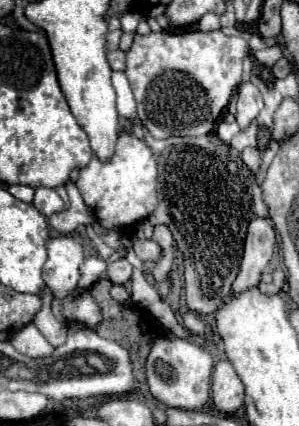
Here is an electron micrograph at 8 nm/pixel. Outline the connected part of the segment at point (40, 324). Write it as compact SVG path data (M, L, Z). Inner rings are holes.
M44 289L40 294L42 299L42 309L34 315L32 323L40 329L40 333L46 337L46 341L52 345L52 347L58 347L64 343L66 339L66 325L62 321L58 321L52 311L50 311L50 301L52 301L52 295L48 289Z

